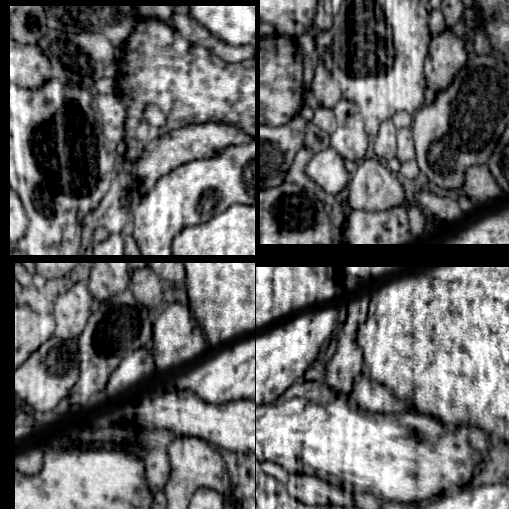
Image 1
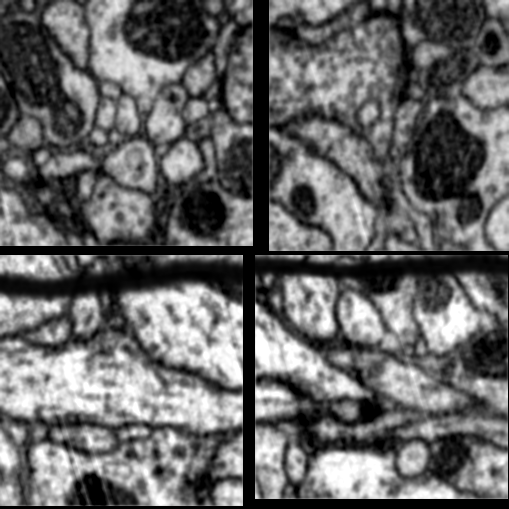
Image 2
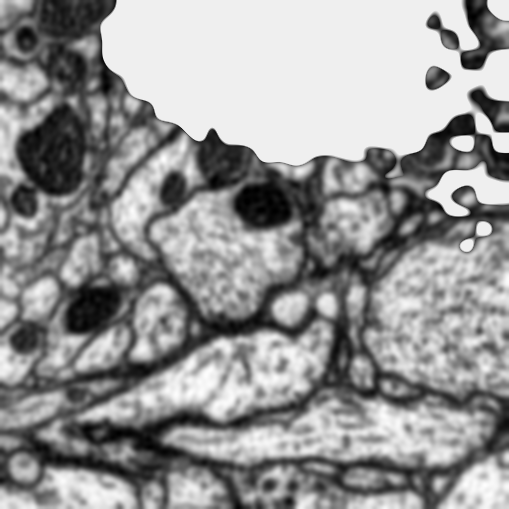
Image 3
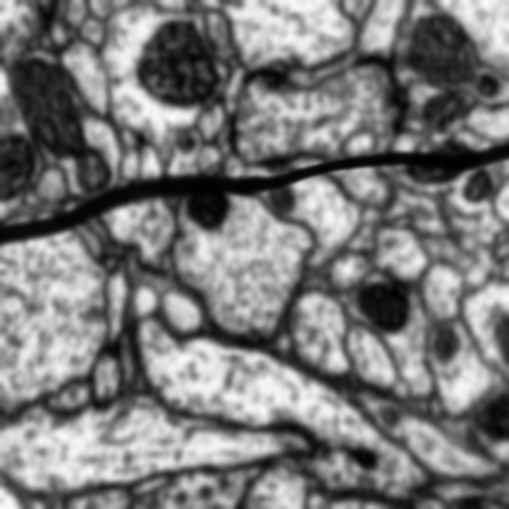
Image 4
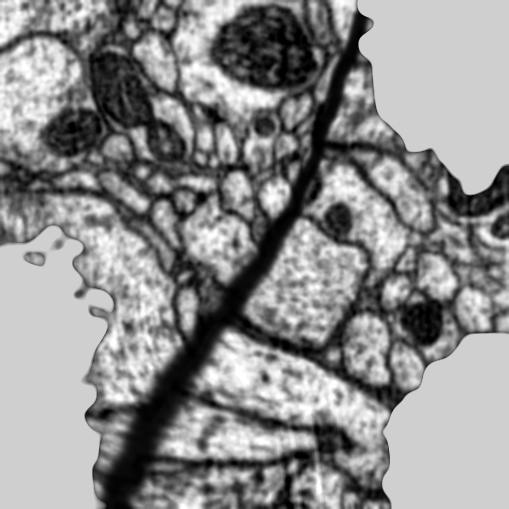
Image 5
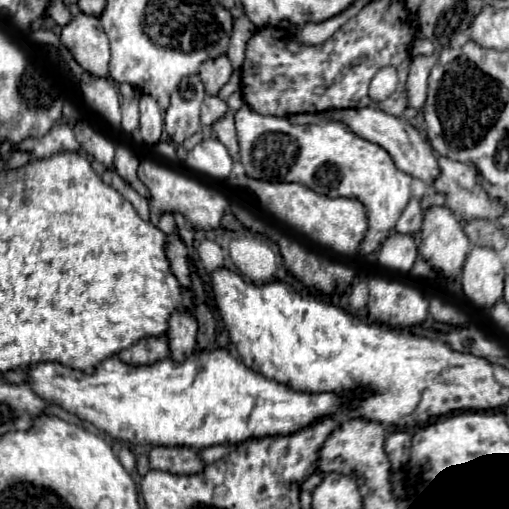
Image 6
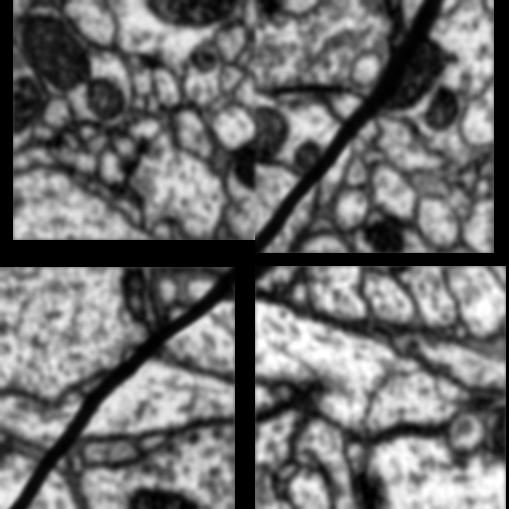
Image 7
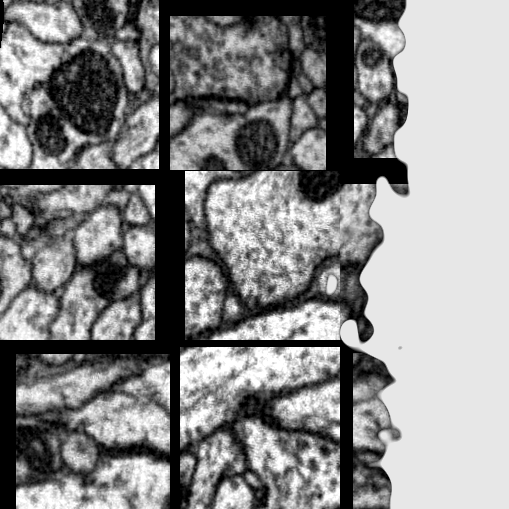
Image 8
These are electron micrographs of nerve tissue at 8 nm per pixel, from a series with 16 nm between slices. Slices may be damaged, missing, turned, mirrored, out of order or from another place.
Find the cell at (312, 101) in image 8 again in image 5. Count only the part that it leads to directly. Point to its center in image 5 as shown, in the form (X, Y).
(285, 145)

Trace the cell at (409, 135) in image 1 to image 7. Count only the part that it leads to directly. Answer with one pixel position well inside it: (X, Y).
(143, 77)

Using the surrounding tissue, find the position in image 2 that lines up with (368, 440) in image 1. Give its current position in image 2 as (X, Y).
(48, 372)

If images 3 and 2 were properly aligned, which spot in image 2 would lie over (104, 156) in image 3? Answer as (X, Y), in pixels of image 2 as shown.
(388, 162)

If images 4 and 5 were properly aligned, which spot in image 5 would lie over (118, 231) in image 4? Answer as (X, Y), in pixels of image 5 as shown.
(197, 250)

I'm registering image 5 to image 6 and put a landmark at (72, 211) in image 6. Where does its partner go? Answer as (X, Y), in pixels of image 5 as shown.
(90, 251)

